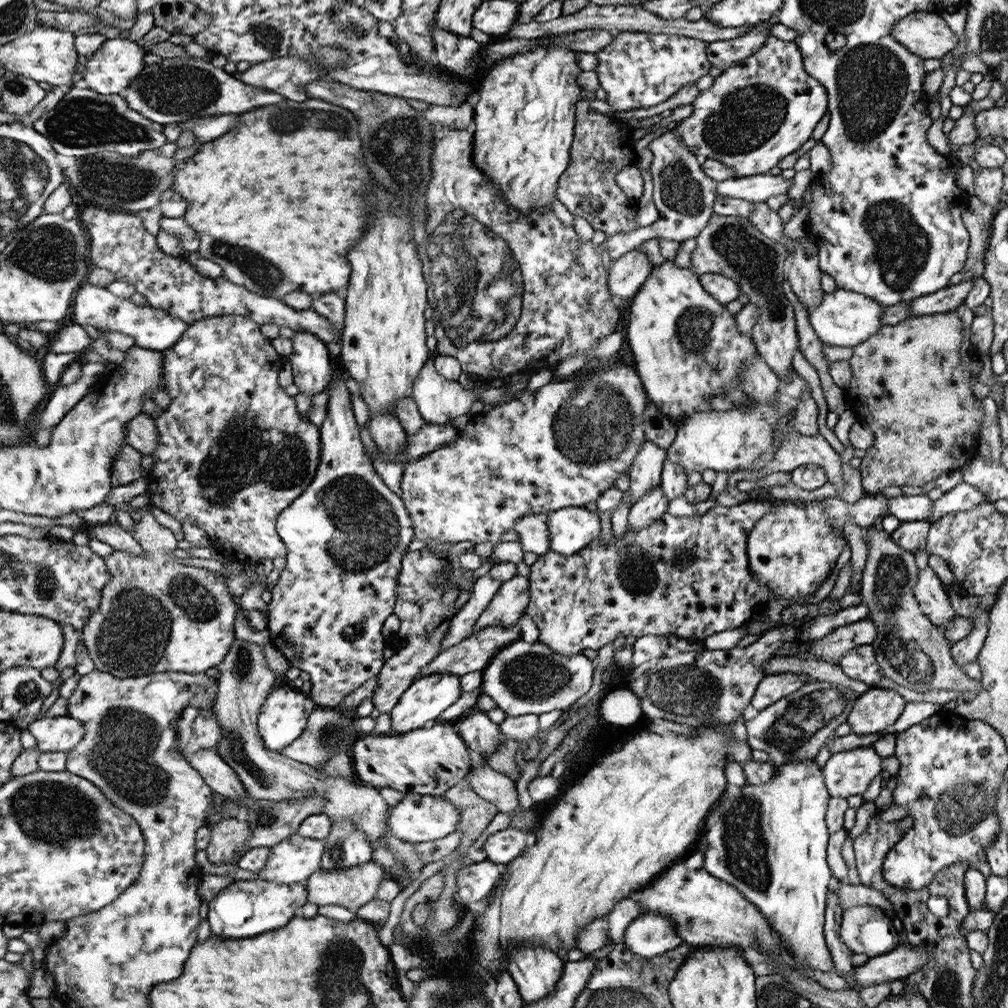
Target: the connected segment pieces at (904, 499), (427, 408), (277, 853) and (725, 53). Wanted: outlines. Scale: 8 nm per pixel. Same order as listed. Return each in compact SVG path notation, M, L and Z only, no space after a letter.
M901 495L889 499L888 515L895 516L900 522L928 521L932 504L927 495Z
M429 362L429 364L425 365L425 368L421 370L421 373L418 374L417 380L414 381L412 397L416 403L418 412L420 412L426 423L448 425L453 418L468 413L470 406L478 399L476 396L479 396L479 394L476 393L476 390L479 390L479 387L482 387L482 385L487 385L490 388L505 386L503 380L494 379L492 382L478 381L471 389L462 388L458 381L446 379L436 369L434 362Z
M296 832L271 848L267 863L258 872L259 878L283 885L303 883L321 868L321 858L324 854L324 839L306 838Z
M756 29L733 40L710 42L709 61L714 67L725 72L732 66L742 64L742 61L748 60L754 54L758 54L758 50L766 46L769 36L770 32L766 29Z

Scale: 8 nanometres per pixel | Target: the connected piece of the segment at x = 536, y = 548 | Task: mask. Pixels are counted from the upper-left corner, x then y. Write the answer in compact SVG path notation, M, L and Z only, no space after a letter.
M546 514L524 516L518 519L513 530L517 533L525 552L532 552L542 557L551 551Z

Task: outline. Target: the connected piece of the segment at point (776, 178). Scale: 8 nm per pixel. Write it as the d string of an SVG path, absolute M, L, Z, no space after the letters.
M756 174L742 178L734 176L717 183L717 194L720 197L747 200L749 203L765 202L770 196L786 194L792 182L792 179L786 179L780 174Z

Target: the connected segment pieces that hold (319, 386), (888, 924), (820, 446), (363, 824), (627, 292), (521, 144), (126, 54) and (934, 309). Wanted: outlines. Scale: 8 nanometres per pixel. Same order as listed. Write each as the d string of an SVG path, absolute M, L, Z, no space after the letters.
M296 332L292 336L293 352L288 357L293 383L298 392L314 396L327 391L332 379L332 355L324 341L310 332Z
M851 906L843 910L841 939L853 953L866 954L869 958L880 957L897 948L901 943L900 932L894 929L888 912L878 906Z
M786 433L782 437L781 447L775 454L774 460L759 470L737 470L728 478L727 487L735 488L740 481L757 482L759 479L776 472L792 472L795 468L805 464L815 464L822 467L827 474L827 482L838 488L837 492L844 490L845 482L842 478L842 461L840 455L830 447L822 435L806 436L798 433Z
M236 639L229 654L217 668L219 692L212 708L223 732L217 752L240 775L249 795L253 799L266 800L297 800L308 796L325 796L327 801L323 804L321 812L330 817L332 824L341 820L356 822L356 825L368 834L369 842L372 842L372 860L384 866L391 879L402 888L405 878L419 872L425 864L412 843L404 842L393 834L389 825L391 807L384 801L378 789L324 774L322 770L290 760L279 751L271 751L265 746L258 727L258 718L262 704L268 700L269 694L276 686L277 673L269 666L269 662L266 662L262 645L246 639Z
M640 248L623 254L608 267L610 294L623 299L633 298L654 267L651 259Z
M536 47L532 51L524 55L516 55L514 57L503 58L502 62L499 62L498 65L490 68L482 80L478 83L478 99L473 106L473 122L472 129L474 130L475 135L475 158L474 163L485 174L489 175L489 178L493 181L493 186L497 186L498 190L501 190L501 194L504 194L506 202L512 206L516 206L521 212L529 214L529 212L535 212L538 208L546 208L547 205L552 204L552 200L557 198L557 188L560 184L562 173L569 168L571 161L571 150L573 146L575 135L575 126L576 126L576 106L577 102L582 99L580 92L583 90L581 84L579 84L579 79L581 74L584 73L576 63L576 55L580 51L574 51L566 47Z
M110 35L102 46L89 56L88 62L83 68L82 85L90 90L98 91L98 94L119 94L121 90L129 89L134 78L143 73L146 66L144 56L147 54L145 49L140 46L140 43Z
M970 279L968 282L952 284L946 289L938 290L937 293L914 298L910 302L909 314L922 316L955 310L963 303L965 296L972 291L972 287L974 282Z

